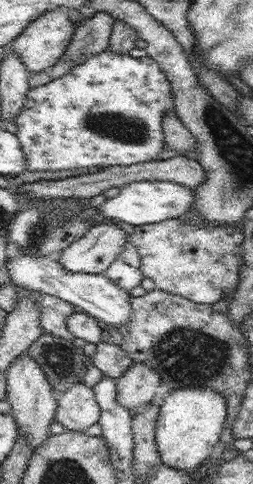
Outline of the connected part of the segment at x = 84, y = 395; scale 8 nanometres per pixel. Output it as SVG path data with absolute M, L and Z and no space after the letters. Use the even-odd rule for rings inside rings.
M82 379L60 395L56 404L55 420L68 431L88 430L100 419L94 390L85 386Z

